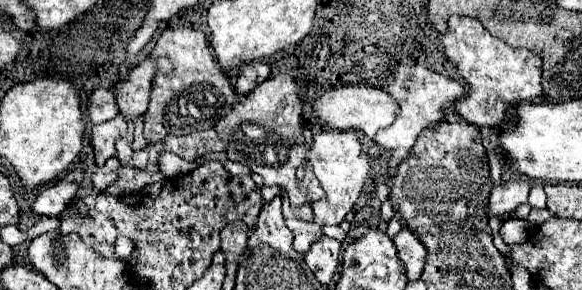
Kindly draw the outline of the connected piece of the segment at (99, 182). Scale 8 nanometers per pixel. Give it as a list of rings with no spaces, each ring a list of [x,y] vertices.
[[[112,157],[110,161],[106,161],[104,165],[96,167],[92,173],[92,187],[98,191],[106,191],[108,185],[112,185],[116,181],[116,171],[120,169],[120,163],[116,157]]]

